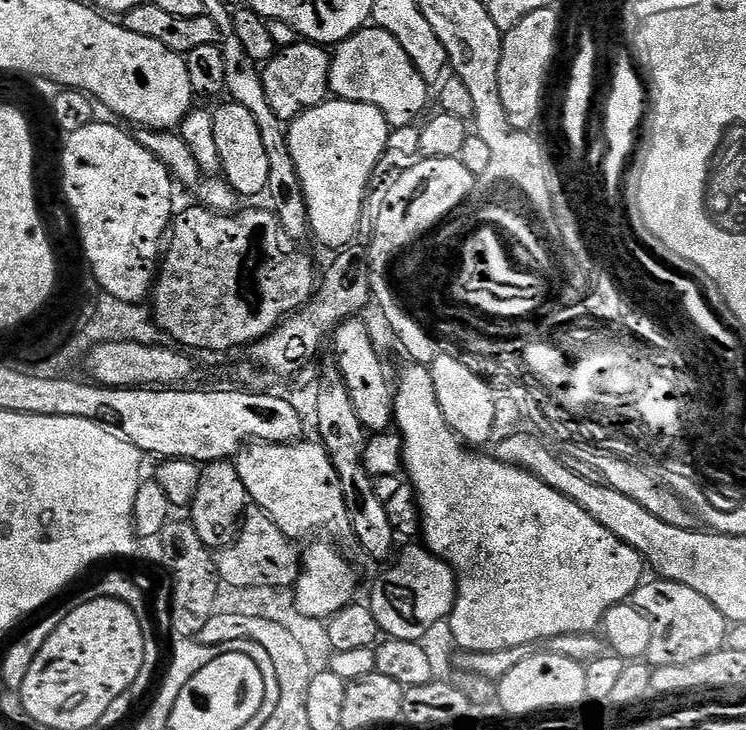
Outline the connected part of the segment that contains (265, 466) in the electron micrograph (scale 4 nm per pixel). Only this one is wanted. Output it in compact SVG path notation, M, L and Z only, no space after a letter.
M301 438L291 444L256 442L245 447L234 457L238 478L242 478L242 486L246 486L249 501L262 509L289 540L312 542L317 538L327 538L337 542L336 540L349 539L352 536L352 527L346 514L346 498L342 498L342 482L338 478L338 470L334 470L334 462L323 444L315 439L308 439Z

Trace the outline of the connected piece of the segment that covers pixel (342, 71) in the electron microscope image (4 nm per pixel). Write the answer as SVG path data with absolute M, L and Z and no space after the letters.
M365 26L349 40L335 45L331 58L328 87L333 97L362 102L382 110L389 129L392 130L404 128L407 124L415 125L425 115L424 107L428 104L430 87L394 34L375 26Z

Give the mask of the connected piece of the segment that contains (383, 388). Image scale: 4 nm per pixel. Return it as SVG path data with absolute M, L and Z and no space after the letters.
M363 319L343 320L330 337L332 352L336 355L334 366L340 377L346 382L346 390L350 394L350 402L354 402L354 414L358 414L358 422L372 434L386 432L394 424L394 384L388 381L388 372L380 361L380 352L372 345L372 336L363 324Z

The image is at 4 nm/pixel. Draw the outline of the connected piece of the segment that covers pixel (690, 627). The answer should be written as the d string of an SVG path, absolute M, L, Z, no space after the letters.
M650 580L641 583L630 600L646 614L646 618L650 618L650 650L646 660L652 668L686 666L725 647L730 636L730 621L710 598L702 598L702 594L690 590L690 586L682 586L673 580Z

